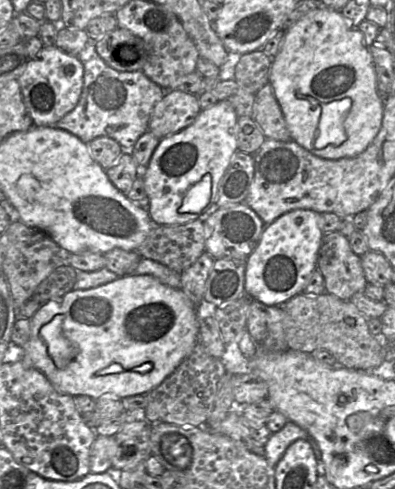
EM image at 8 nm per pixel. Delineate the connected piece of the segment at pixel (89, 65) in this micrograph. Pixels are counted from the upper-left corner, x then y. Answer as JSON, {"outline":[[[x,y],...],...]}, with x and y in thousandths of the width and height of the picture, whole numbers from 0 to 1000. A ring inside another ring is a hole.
{"outline":[[[228,84],[223,90],[208,100],[208,104],[195,112],[203,125],[210,131],[213,137],[213,157],[210,157],[210,180],[208,188],[200,200],[200,207],[187,223],[182,223],[177,229],[172,229],[165,237],[159,237],[149,247],[144,247],[134,258],[149,264],[167,266],[185,276],[195,278],[205,288],[223,294],[233,286],[238,286],[246,280],[266,278],[276,280],[281,284],[289,284],[296,288],[306,301],[324,301],[337,303],[344,288],[352,284],[352,280],[365,274],[370,268],[375,268],[375,254],[382,239],[382,233],[387,229],[387,223],[392,215],[413,200],[418,192],[418,184],[405,178],[400,172],[390,170],[385,164],[380,164],[359,145],[337,145],[337,147],[309,147],[296,145],[286,139],[281,139],[246,108],[238,84]]]}

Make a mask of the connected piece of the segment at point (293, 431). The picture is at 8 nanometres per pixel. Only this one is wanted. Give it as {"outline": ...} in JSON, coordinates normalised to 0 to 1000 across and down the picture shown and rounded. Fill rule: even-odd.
{"outline":[[[732,861],[716,877],[691,885],[671,908],[671,937],[678,947],[696,955],[727,916],[757,898],[777,900],[792,916],[800,939],[805,939],[803,945],[815,945],[813,920],[800,900],[775,879]]]}

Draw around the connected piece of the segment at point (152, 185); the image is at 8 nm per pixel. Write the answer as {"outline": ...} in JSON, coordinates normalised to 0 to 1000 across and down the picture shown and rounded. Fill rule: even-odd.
{"outline":[[[559,204],[509,225],[476,260],[405,286],[372,342],[354,346],[377,405],[372,431],[392,460],[458,460],[511,450],[544,427],[554,372],[603,307],[603,241],[587,213]]]}

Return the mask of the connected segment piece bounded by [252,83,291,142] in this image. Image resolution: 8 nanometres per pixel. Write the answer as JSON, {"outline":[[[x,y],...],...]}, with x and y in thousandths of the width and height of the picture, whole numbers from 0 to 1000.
{"outline":[[[681,170],[646,192],[638,239],[676,284],[719,290],[737,286],[716,231]]]}

